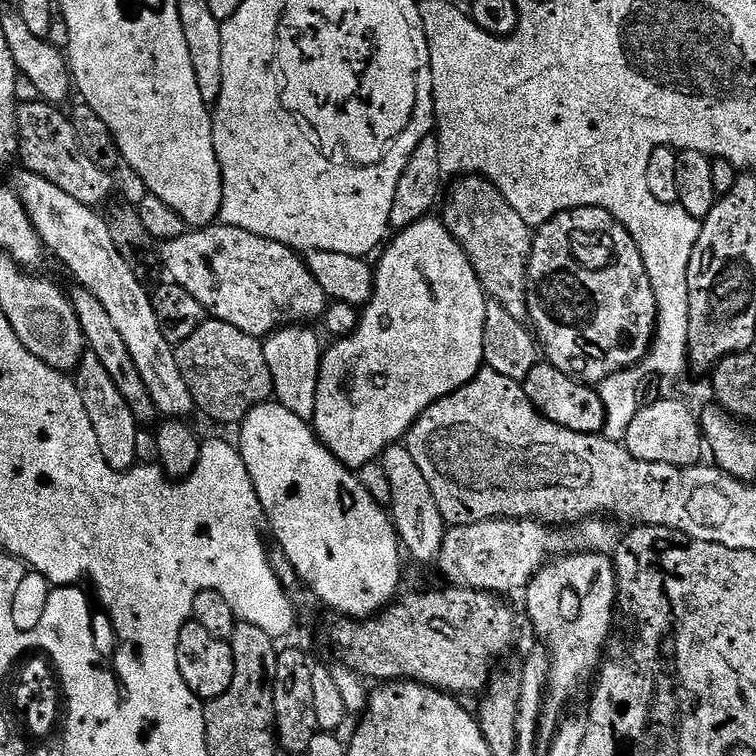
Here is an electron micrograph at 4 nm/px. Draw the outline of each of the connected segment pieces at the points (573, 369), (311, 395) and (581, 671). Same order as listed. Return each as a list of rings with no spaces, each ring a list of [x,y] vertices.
[[[571,208],[565,212],[559,212],[554,218],[550,218],[548,224],[543,224],[535,233],[532,241],[532,258],[528,263],[528,320],[534,329],[539,347],[542,349],[543,359],[547,363],[553,364],[558,370],[562,370],[562,374],[573,376],[576,380],[589,386],[600,385],[615,372],[637,367],[648,355],[648,349],[652,347],[656,330],[656,295],[652,289],[650,274],[642,262],[642,254],[632,235],[606,209]]]
[[[285,326],[276,329],[263,341],[266,354],[266,366],[270,366],[272,387],[275,399],[290,414],[298,414],[298,418],[309,422],[314,418],[316,399],[318,398],[318,378],[320,377],[320,357],[322,344],[308,326]]]
[[[578,552],[564,554],[556,559],[541,568],[540,573],[528,583],[526,589],[528,616],[532,619],[532,628],[540,635],[539,643],[546,649],[548,659],[552,662],[548,671],[546,699],[542,705],[542,719],[538,729],[539,735],[545,738],[556,735],[556,729],[565,715],[564,707],[583,690],[584,683],[591,676],[593,679],[597,675],[606,656],[604,647],[612,636],[612,615],[617,615],[618,612],[616,565],[611,555],[603,552]]]

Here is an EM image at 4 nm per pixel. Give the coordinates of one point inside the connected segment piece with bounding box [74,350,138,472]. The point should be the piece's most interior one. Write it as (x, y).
(114, 422)

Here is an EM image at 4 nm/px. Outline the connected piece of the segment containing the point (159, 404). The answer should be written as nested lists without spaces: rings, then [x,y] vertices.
[[[27,170],[17,174],[14,191],[24,203],[45,249],[51,255],[53,252],[68,267],[73,281],[94,294],[110,313],[118,334],[126,342],[126,350],[130,350],[130,358],[134,358],[134,366],[138,366],[138,374],[142,374],[142,382],[146,382],[146,390],[154,398],[157,413],[164,418],[188,418],[191,412],[195,413],[197,406],[192,401],[190,386],[186,386],[186,378],[178,370],[176,349],[162,338],[162,326],[158,326],[149,289],[140,285],[141,277],[135,276],[122,254],[118,254],[110,239],[107,219],[101,213],[99,216],[96,208],[87,208],[78,198],[70,198],[66,190],[58,190],[54,182],[46,182],[46,178]]]

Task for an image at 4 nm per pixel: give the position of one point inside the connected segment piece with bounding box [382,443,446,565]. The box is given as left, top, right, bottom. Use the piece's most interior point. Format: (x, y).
(419, 524)

